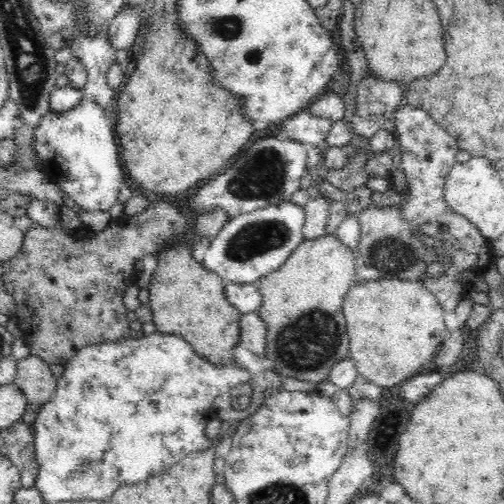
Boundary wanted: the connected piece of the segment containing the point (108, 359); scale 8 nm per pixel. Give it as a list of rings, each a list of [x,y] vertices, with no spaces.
[[[155,331],[145,334],[139,339],[126,339],[108,341],[102,344],[91,344],[81,348],[64,365],[65,370],[57,379],[57,389],[50,401],[39,406],[39,411],[35,422],[32,424],[35,432],[35,453],[39,466],[35,487],[41,492],[45,503],[62,503],[66,501],[97,500],[109,502],[112,495],[122,486],[122,484],[134,484],[146,480],[148,476],[163,473],[173,464],[180,462],[184,456],[191,452],[203,451],[214,446],[214,442],[206,436],[206,423],[215,417],[214,398],[220,394],[228,394],[230,390],[238,384],[250,381],[251,375],[242,369],[238,361],[234,360],[228,365],[212,365],[212,363],[200,356],[199,352],[181,336],[175,334],[164,334]]]

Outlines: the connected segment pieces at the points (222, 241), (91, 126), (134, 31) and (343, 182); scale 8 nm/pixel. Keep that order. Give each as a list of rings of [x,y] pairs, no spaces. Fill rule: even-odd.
[[[291,199],[282,200],[280,204],[271,204],[266,208],[258,208],[254,212],[248,212],[241,216],[233,217],[214,237],[203,258],[204,268],[216,273],[223,280],[224,284],[234,282],[236,284],[257,283],[270,272],[274,272],[288,260],[288,257],[305,241],[304,224],[305,209],[294,203]]]
[[[86,97],[77,108],[65,112],[50,110],[34,130],[43,172],[82,210],[110,210],[124,184],[124,168],[120,164],[113,130],[104,111]]]
[[[122,7],[115,15],[107,30],[110,44],[115,50],[130,50],[134,46],[134,40],[140,30],[139,11]]]
[[[365,150],[365,154],[357,155],[344,169],[328,170],[325,176],[336,188],[351,193],[354,188],[366,185],[370,175],[364,171],[364,166],[373,155]]]

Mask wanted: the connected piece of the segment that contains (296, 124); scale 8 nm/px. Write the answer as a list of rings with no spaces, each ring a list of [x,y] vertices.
[[[305,109],[286,119],[282,125],[282,132],[290,140],[300,142],[308,147],[324,147],[333,121],[313,116],[310,110]]]

